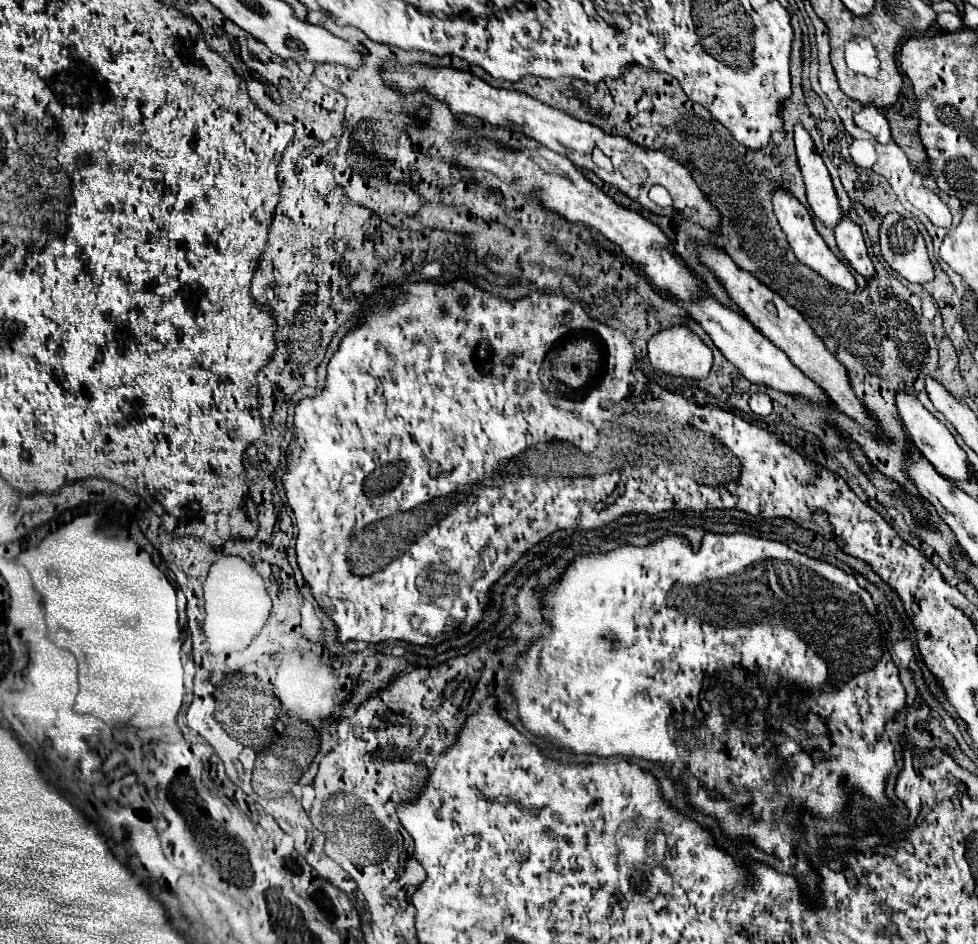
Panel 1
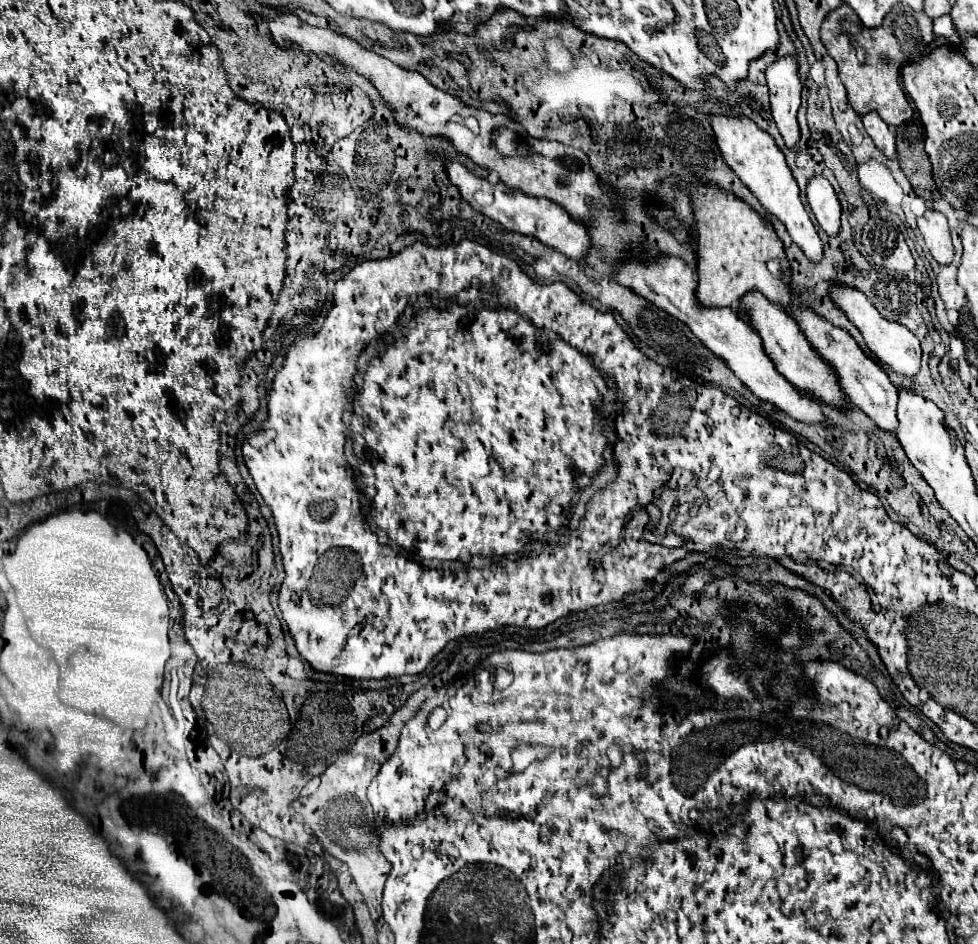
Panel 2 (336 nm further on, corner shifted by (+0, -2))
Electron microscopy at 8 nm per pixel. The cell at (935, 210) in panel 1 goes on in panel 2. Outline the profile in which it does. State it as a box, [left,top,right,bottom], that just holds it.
[917,209,953,265]

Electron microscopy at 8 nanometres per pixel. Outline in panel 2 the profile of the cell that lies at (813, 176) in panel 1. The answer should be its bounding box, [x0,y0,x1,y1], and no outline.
[765,55,803,147]

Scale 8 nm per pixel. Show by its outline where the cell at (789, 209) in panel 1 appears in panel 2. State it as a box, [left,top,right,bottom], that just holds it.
[709,115,823,261]

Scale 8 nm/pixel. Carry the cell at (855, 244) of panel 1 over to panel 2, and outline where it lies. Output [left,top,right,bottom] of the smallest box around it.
[807,177,841,235]

